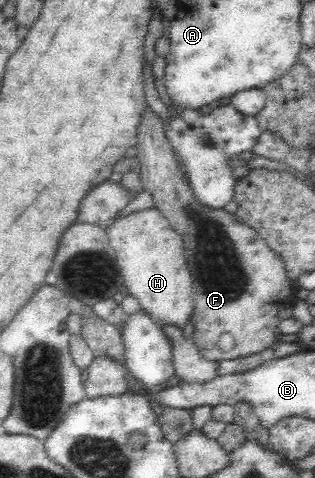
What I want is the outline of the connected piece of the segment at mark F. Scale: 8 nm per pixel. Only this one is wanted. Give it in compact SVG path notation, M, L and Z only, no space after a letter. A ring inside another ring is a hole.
M150 107L143 112L138 139L135 155L141 162L139 173L143 190L151 194L155 208L169 220L171 227L182 237L184 243L185 261L193 288L194 312L191 318L194 332L191 336L201 355L213 361L232 360L271 347L278 339L278 325L281 321L278 314L283 308L293 307L295 291L298 288L296 281L287 278L285 261L267 245L255 229L234 214L223 208L212 209L199 204L187 175L180 169L176 153L166 139L163 121ZM224 333L231 334L235 341L235 345L228 351L221 350L217 344Z

